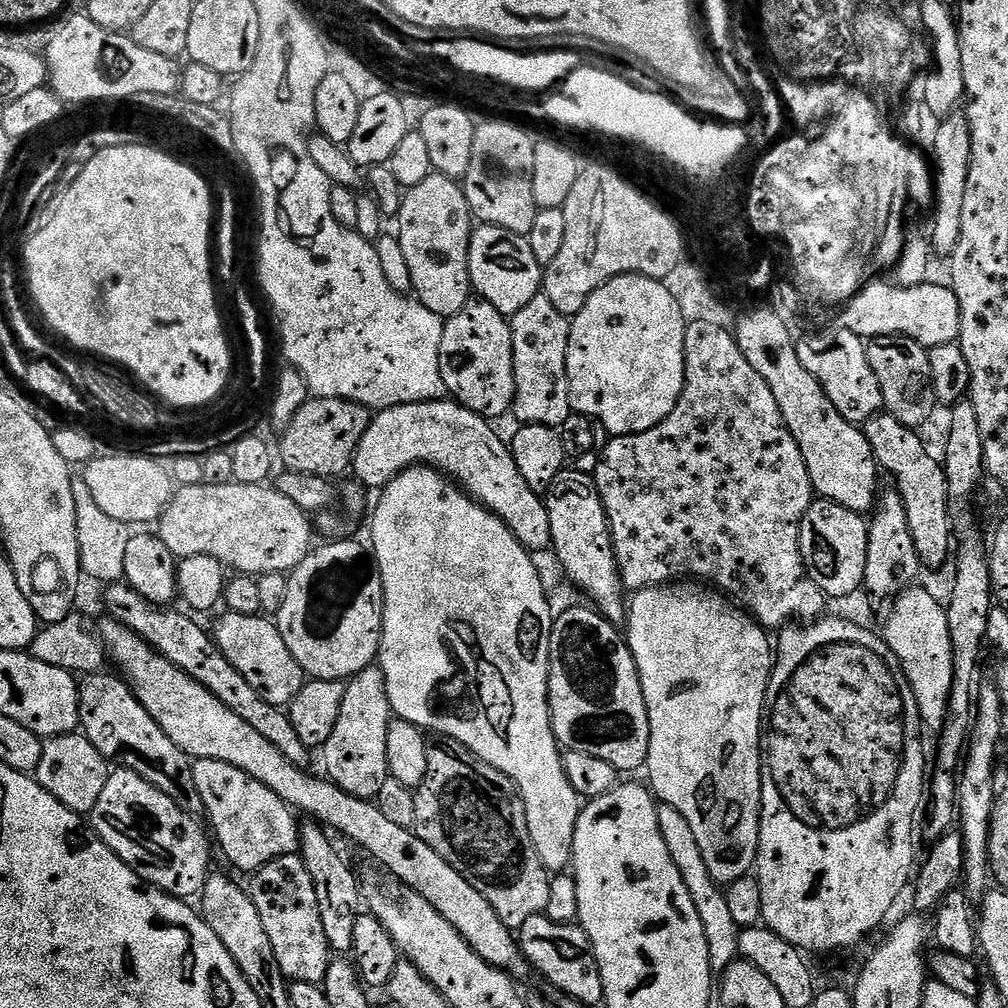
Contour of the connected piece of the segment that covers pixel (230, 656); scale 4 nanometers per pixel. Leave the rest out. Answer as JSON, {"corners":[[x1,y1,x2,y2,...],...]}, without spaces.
{"corners":[[228,612,216,624,214,639,228,661,240,671,242,678,266,698,266,702,281,706,291,705,292,701,304,691,306,673,299,662,290,654,282,634,271,619,259,616,243,616]]}

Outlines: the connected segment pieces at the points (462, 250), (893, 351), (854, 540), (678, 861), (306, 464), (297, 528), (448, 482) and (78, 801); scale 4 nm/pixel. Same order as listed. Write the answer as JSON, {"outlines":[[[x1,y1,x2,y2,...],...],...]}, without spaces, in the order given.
{"outlines":[[[433,172,423,182,418,182,418,186,405,191,398,223,400,223,398,235,402,254,406,257,406,263,410,270,412,292,415,299,419,300,422,306,426,306,426,310,434,310,434,314,439,316,447,318,458,314,458,310,462,310,462,306,468,304,474,292,468,269,474,217,466,202,463,183,451,180,450,177,444,176,440,172]],[[881,336,867,341,870,370,882,386,882,398,887,415,898,418,907,428,923,429,923,424,938,412,934,394,934,378,930,378,928,349,909,336]],[[813,499,800,524,800,553,804,559,804,568,811,580,823,590,825,597,852,596,861,591,866,574,866,546,868,545,869,521,861,513,851,512,846,506,836,504,833,500]],[[667,806,660,808,658,822,662,830,662,838,670,850,670,858,674,858,674,866,678,866,678,870,686,882,686,890,690,890,690,898,694,898,698,918,702,918,702,930,706,934,708,948,713,957,725,956,725,961,735,961,738,956,737,948,741,929,736,926,733,915,730,914,727,898,721,885,716,884,710,876,710,871,706,868,702,850,698,848,697,839,694,838,694,831,690,830,685,816,678,814,678,810]],[[310,398,299,408,283,432,278,452,287,471,337,478,351,467,356,448,369,429,373,413,364,404,336,398]],[[197,482,181,487,172,497,168,509,160,515,158,535,161,542,178,558,192,555,209,555,218,559,224,566,240,574,259,578,271,572,291,574,302,563,309,552,313,551,312,536,314,524,309,513,303,512,286,494,282,494,275,486,264,484,219,484,210,486]],[[413,466,394,477,379,493,379,496,380,505,377,506,376,513,372,516,370,548,375,555,376,565,380,568,384,583,384,637,380,643,378,667,384,671,388,700,392,704,393,713,399,719,410,722,429,733,437,732,440,736,449,736,450,739,457,740,462,747,469,748,477,756,475,759,481,765,489,764,489,766,484,766,509,781,512,779,516,783,515,791,518,793,518,799,524,805,530,838,538,850,538,858,542,858,549,873,559,873,569,867,572,858,574,830,580,817,582,797,572,789,567,778,562,752,556,743,557,733,552,723,552,711,548,709,548,669,550,667,548,655,550,654,550,634,554,623,554,611,552,612,551,606,548,605,548,596,544,593,540,572,536,569,535,562,532,561,535,559,528,549,520,545,514,533,494,513,488,511,484,505,477,504,443,471,427,466]],[[69,734,50,736,44,740,42,762,38,762,34,779,72,813,90,814,94,806,98,806,98,798,102,798,102,790,106,790,109,775,109,761,105,760,104,755,88,741,88,737,83,734]]]}

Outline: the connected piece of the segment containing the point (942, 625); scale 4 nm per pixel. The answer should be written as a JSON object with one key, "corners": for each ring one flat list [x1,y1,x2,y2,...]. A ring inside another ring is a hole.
{"corners":[[921,586,907,588,891,605,888,625,882,629,890,650,900,659,904,678,910,682,914,702,920,711,920,719,933,730,944,727,948,719,948,699,952,696,954,662,952,661,952,640,948,636,948,614,940,604]]}

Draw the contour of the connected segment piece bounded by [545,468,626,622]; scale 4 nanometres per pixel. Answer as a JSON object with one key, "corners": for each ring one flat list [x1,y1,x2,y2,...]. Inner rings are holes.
{"corners":[[566,468,546,493,550,517,552,552,556,554,567,578,592,600,601,616,620,622,626,616,626,589,613,550,611,525,595,479]]}

